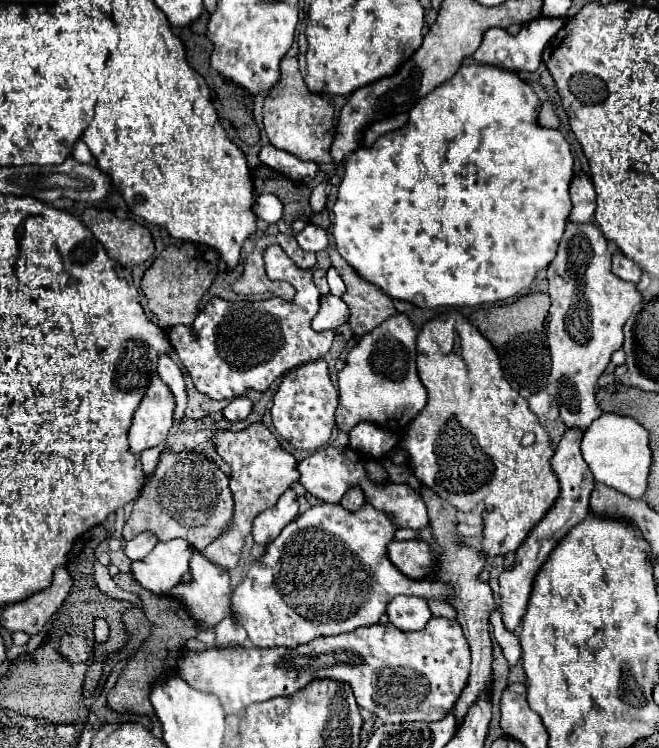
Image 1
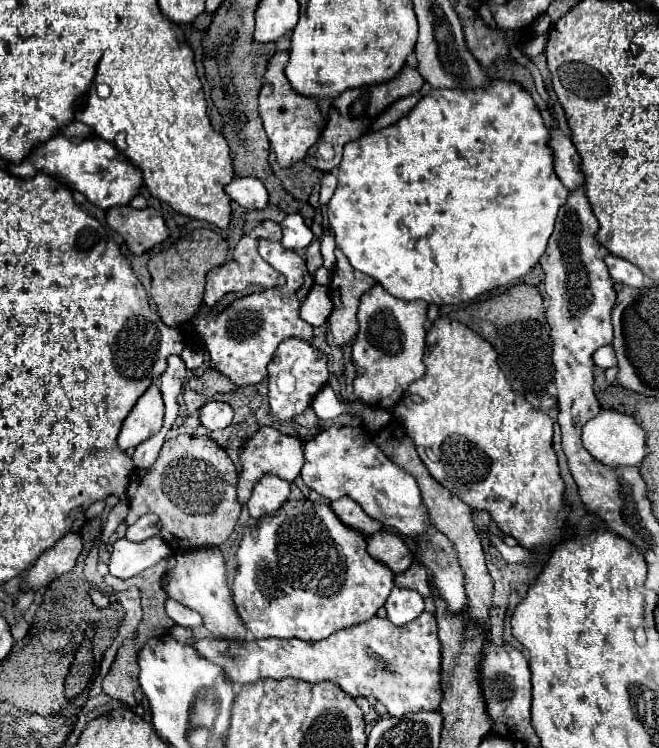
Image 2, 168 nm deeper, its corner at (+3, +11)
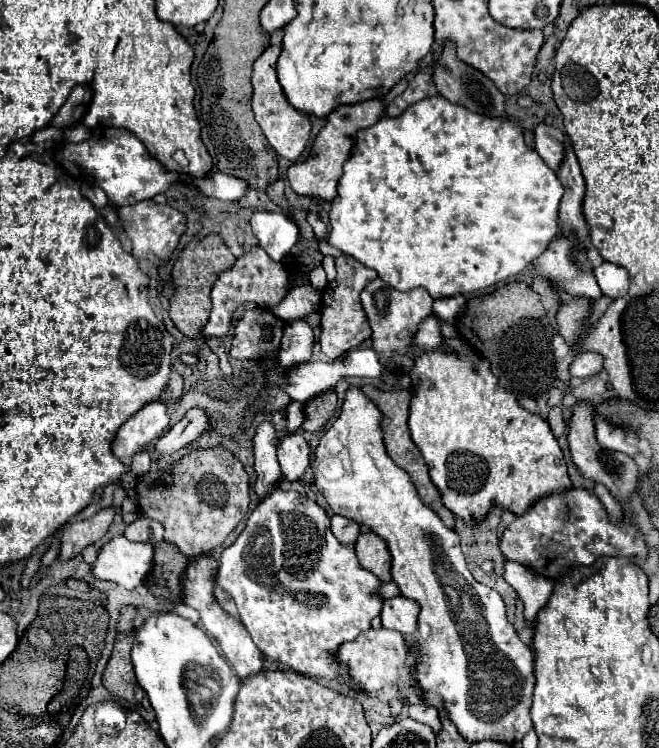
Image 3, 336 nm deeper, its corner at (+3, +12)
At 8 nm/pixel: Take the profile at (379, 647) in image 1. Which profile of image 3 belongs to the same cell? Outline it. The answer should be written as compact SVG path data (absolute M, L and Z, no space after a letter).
M369 628L367 632L361 632L355 640L341 644L339 650L335 652L335 660L347 666L347 672L351 676L351 684L345 684L349 690L373 692L373 690L381 690L385 684L395 684L399 688L399 702L407 706L409 718L429 724L435 732L439 732L441 722L437 716L437 708L423 704L423 696L419 696L419 686L415 684L415 676L411 676L411 668L407 668L409 656L413 656L413 652L405 646L405 638L399 632L391 632L385 628L379 630Z

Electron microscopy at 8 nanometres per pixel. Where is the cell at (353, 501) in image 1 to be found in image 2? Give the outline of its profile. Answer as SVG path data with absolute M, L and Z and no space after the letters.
M341 497L339 501L333 501L329 505L343 525L347 525L353 531L359 531L361 535L371 535L371 533L383 529L383 525L379 525L379 521L371 521L367 517L367 513L363 513L363 509L359 509L359 505L355 505L355 501L351 501L351 499Z

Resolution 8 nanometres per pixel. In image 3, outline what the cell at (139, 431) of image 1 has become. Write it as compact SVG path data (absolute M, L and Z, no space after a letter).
M153 400L143 406L143 410L135 412L119 430L113 440L113 454L117 458L129 458L135 452L147 448L153 440L157 440L169 426L167 408L163 402Z

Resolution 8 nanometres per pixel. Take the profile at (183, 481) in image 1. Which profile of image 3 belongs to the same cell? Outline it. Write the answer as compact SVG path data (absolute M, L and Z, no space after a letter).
M197 448L171 466L151 460L149 472L139 476L137 496L139 514L159 520L165 526L165 540L195 558L221 546L247 514L249 476L227 448Z

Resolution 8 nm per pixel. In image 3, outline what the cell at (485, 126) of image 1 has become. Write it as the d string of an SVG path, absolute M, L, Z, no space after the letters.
M443 96L425 98L421 102L411 104L401 116L397 118L381 118L371 128L359 130L355 138L355 148L351 150L349 160L343 164L343 176L337 186L337 196L331 202L329 220L331 220L331 234L327 242L339 248L343 254L355 258L363 266L375 270L379 278L399 292L409 292L413 288L425 288L433 300L451 298L457 294L471 294L475 290L489 288L497 282L503 282L511 276L523 272L537 256L541 256L547 244L557 236L557 210L563 198L563 186L559 184L557 174L541 160L541 156L525 144L523 128L517 118L495 118L495 116L479 116L477 112L467 112L467 108L459 108Z

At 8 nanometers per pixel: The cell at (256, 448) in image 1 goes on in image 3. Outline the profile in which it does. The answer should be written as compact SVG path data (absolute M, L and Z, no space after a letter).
M299 432L287 434L279 446L277 446L277 460L281 464L281 472L289 482L295 482L301 478L301 474L309 466L309 454L311 448L307 440Z

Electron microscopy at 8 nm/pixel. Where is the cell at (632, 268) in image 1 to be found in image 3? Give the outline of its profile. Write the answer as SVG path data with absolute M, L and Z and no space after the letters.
M603 262L593 272L595 272L595 278L597 278L597 282L599 282L605 296L619 298L619 296L627 294L629 286L631 286L631 276L629 276L627 268L615 266L611 262Z

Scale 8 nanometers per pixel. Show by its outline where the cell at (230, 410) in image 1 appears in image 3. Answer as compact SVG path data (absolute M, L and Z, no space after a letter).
M191 408L185 418L181 422L177 422L171 430L167 430L167 434L163 434L157 444L155 444L155 454L161 456L169 456L175 454L177 450L181 450L183 446L191 444L193 440L197 440L201 434L205 434L209 430L209 416L205 410L201 408Z

